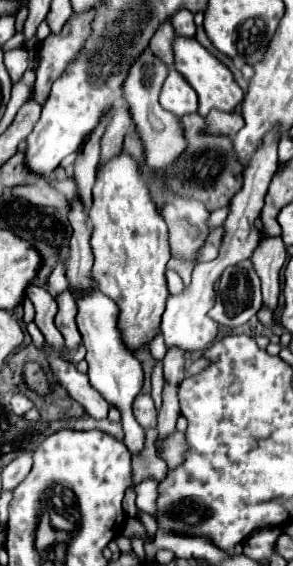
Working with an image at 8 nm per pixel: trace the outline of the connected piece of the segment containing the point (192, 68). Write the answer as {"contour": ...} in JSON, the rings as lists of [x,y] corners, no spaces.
{"contour":[[[176,37],[174,39],[174,59],[176,59],[174,69],[180,71],[186,77],[186,81],[194,87],[194,91],[198,93],[198,113],[202,117],[206,117],[208,111],[212,111],[212,109],[232,113],[236,109],[236,105],[242,103],[244,91],[234,81],[230,69],[224,63],[220,63],[214,55],[210,55],[196,39]]]}

